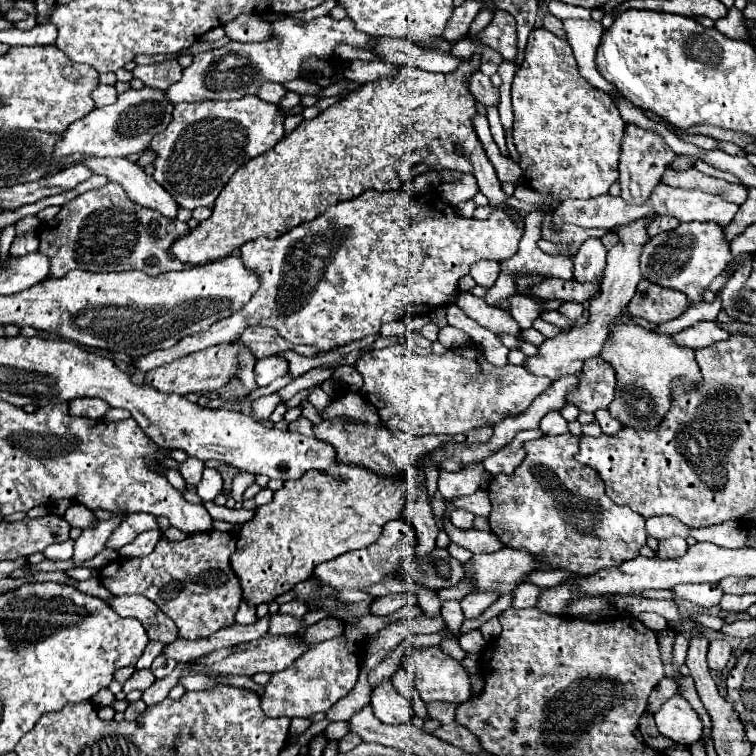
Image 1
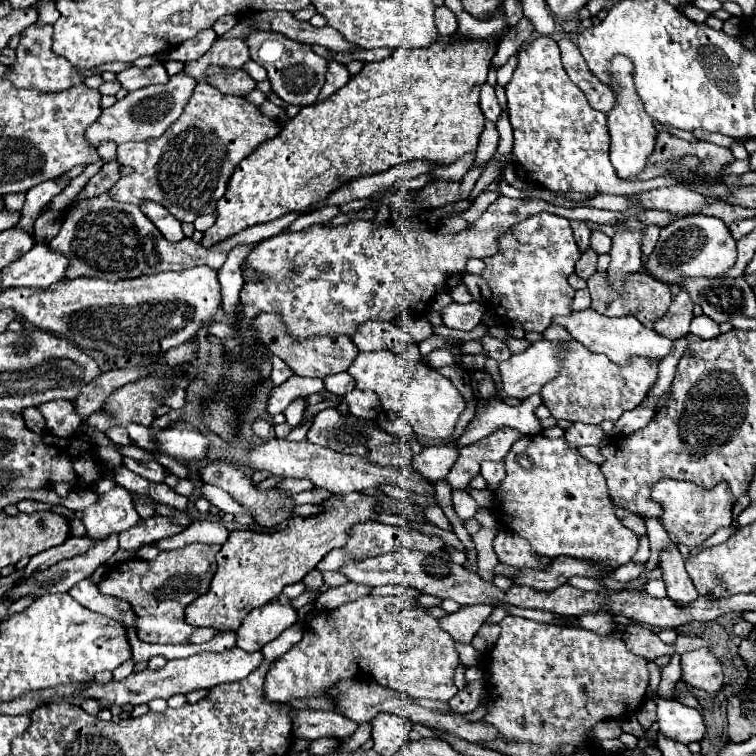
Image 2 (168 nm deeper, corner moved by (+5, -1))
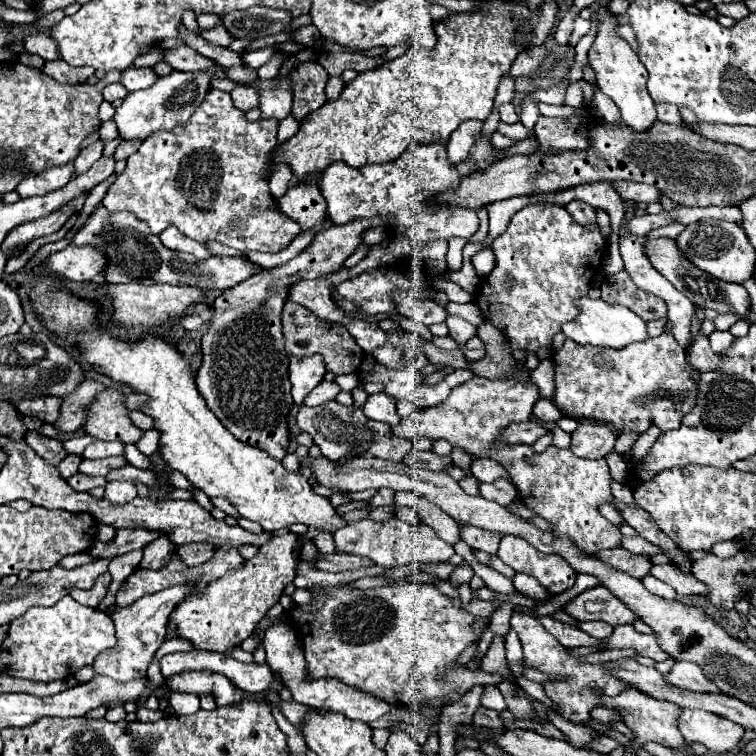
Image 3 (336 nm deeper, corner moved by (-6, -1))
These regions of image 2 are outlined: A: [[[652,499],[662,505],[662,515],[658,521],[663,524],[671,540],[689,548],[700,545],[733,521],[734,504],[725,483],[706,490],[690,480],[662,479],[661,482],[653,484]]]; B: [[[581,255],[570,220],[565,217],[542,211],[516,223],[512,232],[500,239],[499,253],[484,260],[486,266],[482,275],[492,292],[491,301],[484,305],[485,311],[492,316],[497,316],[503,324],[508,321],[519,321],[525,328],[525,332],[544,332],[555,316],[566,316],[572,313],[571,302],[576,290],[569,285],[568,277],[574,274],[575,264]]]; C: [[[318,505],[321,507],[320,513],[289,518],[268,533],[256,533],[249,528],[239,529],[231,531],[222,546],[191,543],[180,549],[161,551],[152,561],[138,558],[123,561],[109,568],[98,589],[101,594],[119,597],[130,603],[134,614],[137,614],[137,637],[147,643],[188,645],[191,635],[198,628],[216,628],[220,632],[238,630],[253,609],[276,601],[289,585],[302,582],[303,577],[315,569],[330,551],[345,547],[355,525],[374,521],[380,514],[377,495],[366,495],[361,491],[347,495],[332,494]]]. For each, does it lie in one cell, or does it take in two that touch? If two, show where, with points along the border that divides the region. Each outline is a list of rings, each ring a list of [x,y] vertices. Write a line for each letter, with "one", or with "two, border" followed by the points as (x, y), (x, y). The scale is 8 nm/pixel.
A: one
B: one
C: two, border (221, 546), (215, 556), (216, 570), (209, 588), (185, 610), (185, 618), (197, 628)

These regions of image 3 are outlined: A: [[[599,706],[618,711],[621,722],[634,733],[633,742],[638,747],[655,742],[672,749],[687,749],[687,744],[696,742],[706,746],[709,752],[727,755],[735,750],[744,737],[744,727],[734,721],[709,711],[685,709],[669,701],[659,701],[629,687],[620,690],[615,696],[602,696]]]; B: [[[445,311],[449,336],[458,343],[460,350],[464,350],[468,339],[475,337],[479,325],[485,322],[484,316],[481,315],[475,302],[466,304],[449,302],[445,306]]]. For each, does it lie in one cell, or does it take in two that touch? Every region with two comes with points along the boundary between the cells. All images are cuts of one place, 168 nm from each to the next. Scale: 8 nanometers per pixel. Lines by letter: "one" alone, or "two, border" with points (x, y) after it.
A: two, border (683, 708), (677, 718), (677, 726), (687, 743)
B: two, border (447, 316), (461, 316), (477, 327)

